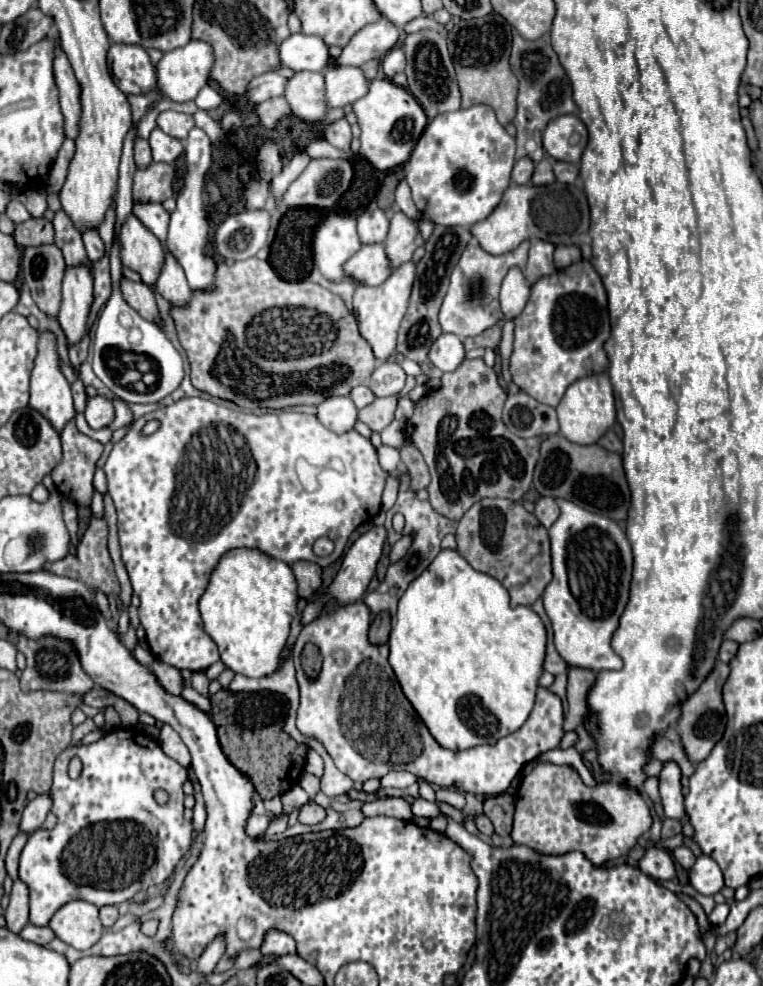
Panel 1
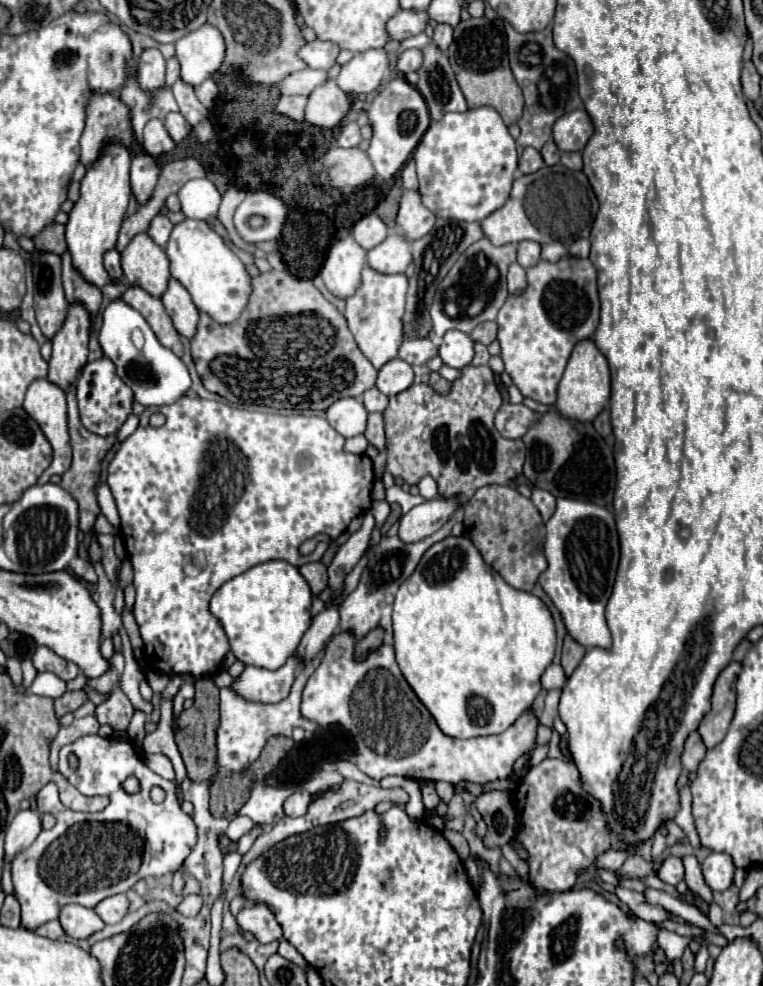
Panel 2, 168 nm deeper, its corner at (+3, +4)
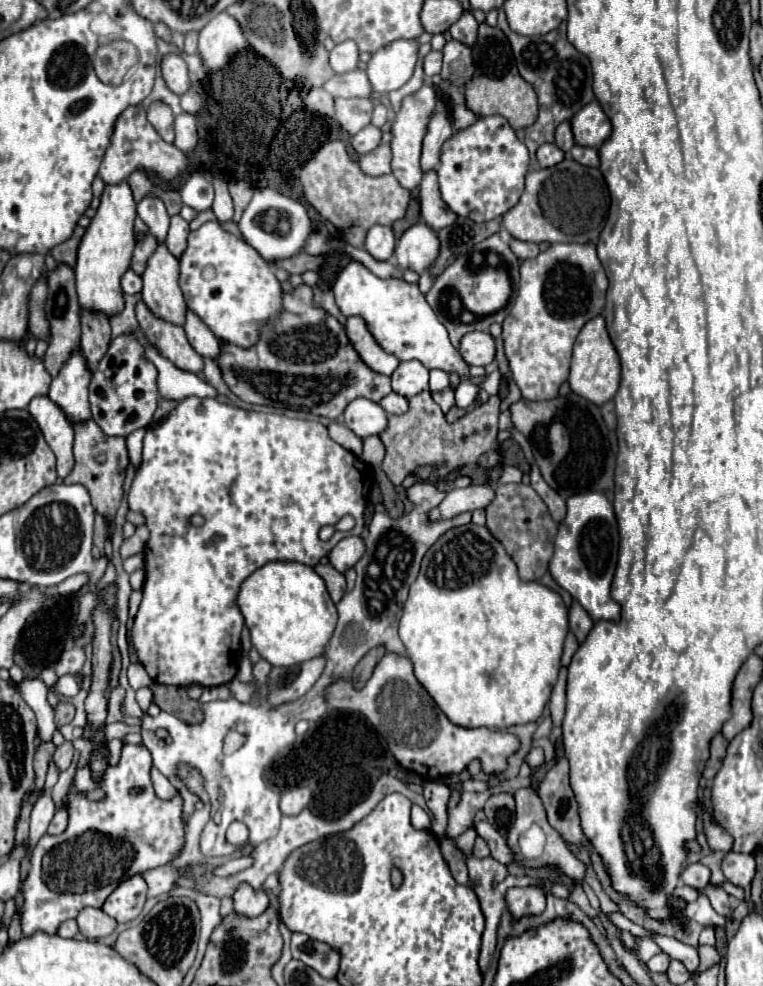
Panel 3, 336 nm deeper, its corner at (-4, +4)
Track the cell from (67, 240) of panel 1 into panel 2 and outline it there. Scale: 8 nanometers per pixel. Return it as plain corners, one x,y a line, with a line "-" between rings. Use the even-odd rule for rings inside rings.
66,252
62,256
62,282
64,282
64,292
66,292
66,300
70,304
82,304
84,310
90,314
90,322
92,318
98,314
100,310
100,302
102,302
102,294
96,286
88,284
72,266
70,254

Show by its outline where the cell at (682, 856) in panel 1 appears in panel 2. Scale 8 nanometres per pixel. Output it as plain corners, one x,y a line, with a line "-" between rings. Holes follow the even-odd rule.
686,856
686,858
682,858
682,862
684,862
684,868
686,868
686,884
688,884
688,888
694,892
694,894
698,894
704,902
712,902
712,890
706,886
706,882
704,882
704,876
702,876
702,870
700,870
700,864
698,864
698,860
694,858
694,856

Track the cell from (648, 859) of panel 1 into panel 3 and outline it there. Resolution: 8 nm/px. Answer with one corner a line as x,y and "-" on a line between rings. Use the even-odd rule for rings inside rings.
699,862
685,866
685,870
681,872
681,882
687,884
687,886
691,886
691,888
695,888
695,890
699,890
699,892
705,888
705,884
709,882
709,878
711,878
709,868
703,866
703,864
699,864

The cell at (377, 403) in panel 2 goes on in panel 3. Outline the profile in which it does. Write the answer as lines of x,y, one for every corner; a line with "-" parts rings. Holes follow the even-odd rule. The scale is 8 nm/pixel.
395,392
387,394
379,404
381,404
381,408
383,408
387,414
403,414
403,412
409,408
407,398
403,398
403,396
395,394

